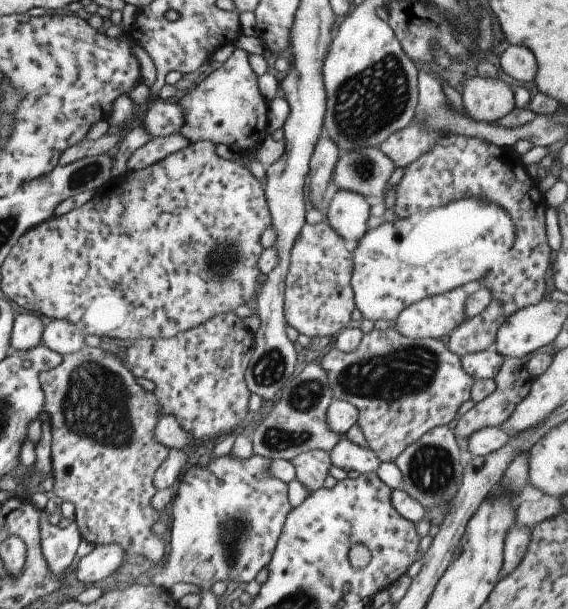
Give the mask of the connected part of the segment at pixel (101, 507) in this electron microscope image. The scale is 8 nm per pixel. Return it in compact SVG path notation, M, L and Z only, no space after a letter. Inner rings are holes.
M85 346L79 349L79 353L73 355L63 356L63 359L53 369L41 372L39 374L39 381L42 384L43 393L45 393L46 401L43 405L43 410L49 415L51 423L51 465L49 471L52 473L54 482L53 493L63 501L71 501L75 507L75 523L80 531L82 539L89 541L89 543L99 547L99 545L121 545L125 549L125 561L132 562L133 557L143 555L147 560L150 560L158 569L164 564L163 553L165 553L165 541L162 539L162 534L155 535L153 533L153 525L159 519L163 518L163 512L153 509L151 499L155 497L157 489L153 483L153 473L159 469L159 466L167 459L169 455L169 448L158 443L154 438L155 426L159 421L160 407L158 405L157 397L153 392L143 389L137 381L132 371L127 369L126 365L121 361L119 356L107 352L101 348L94 348Z

